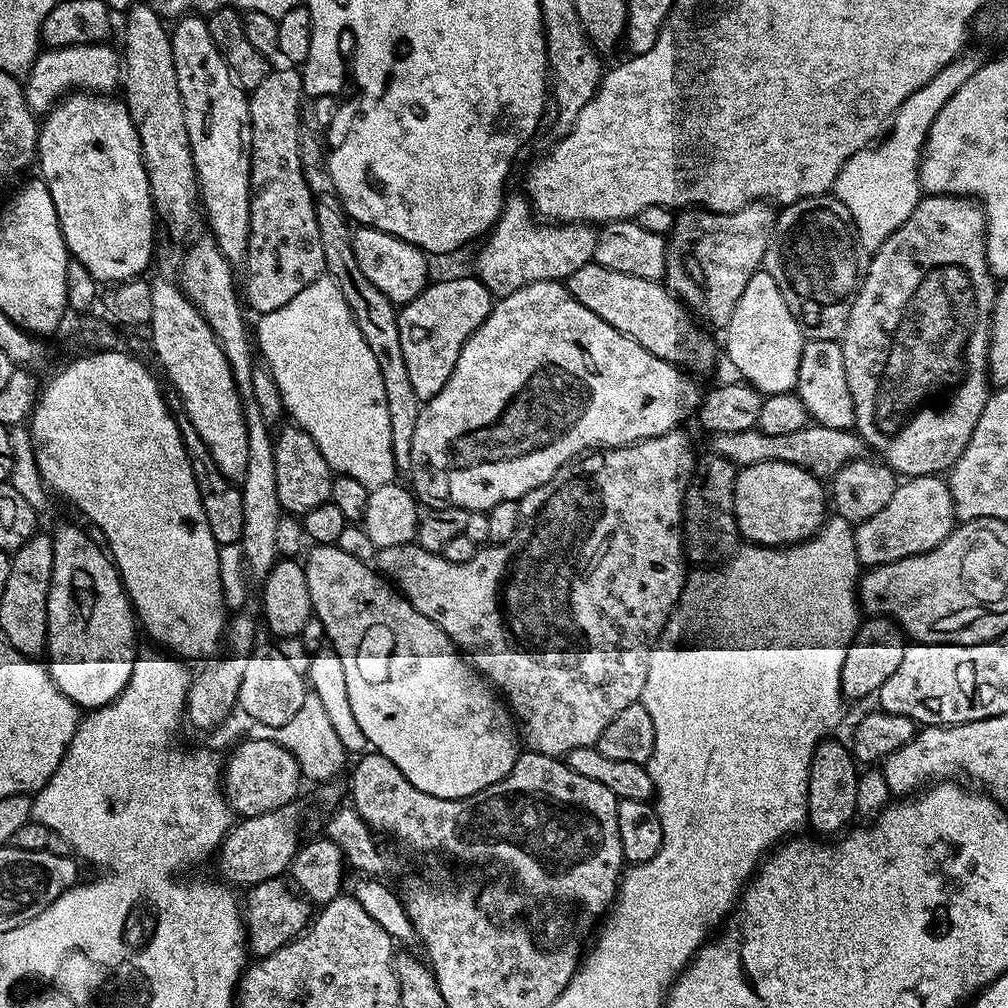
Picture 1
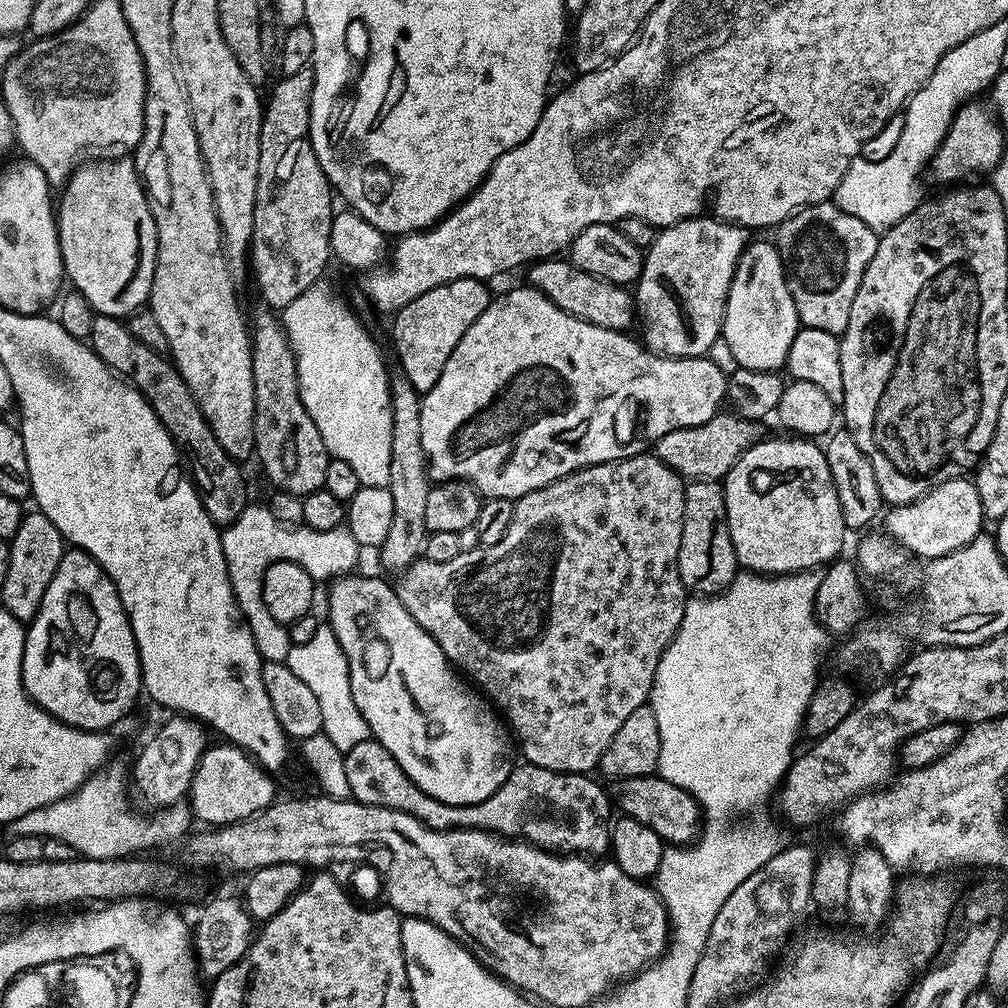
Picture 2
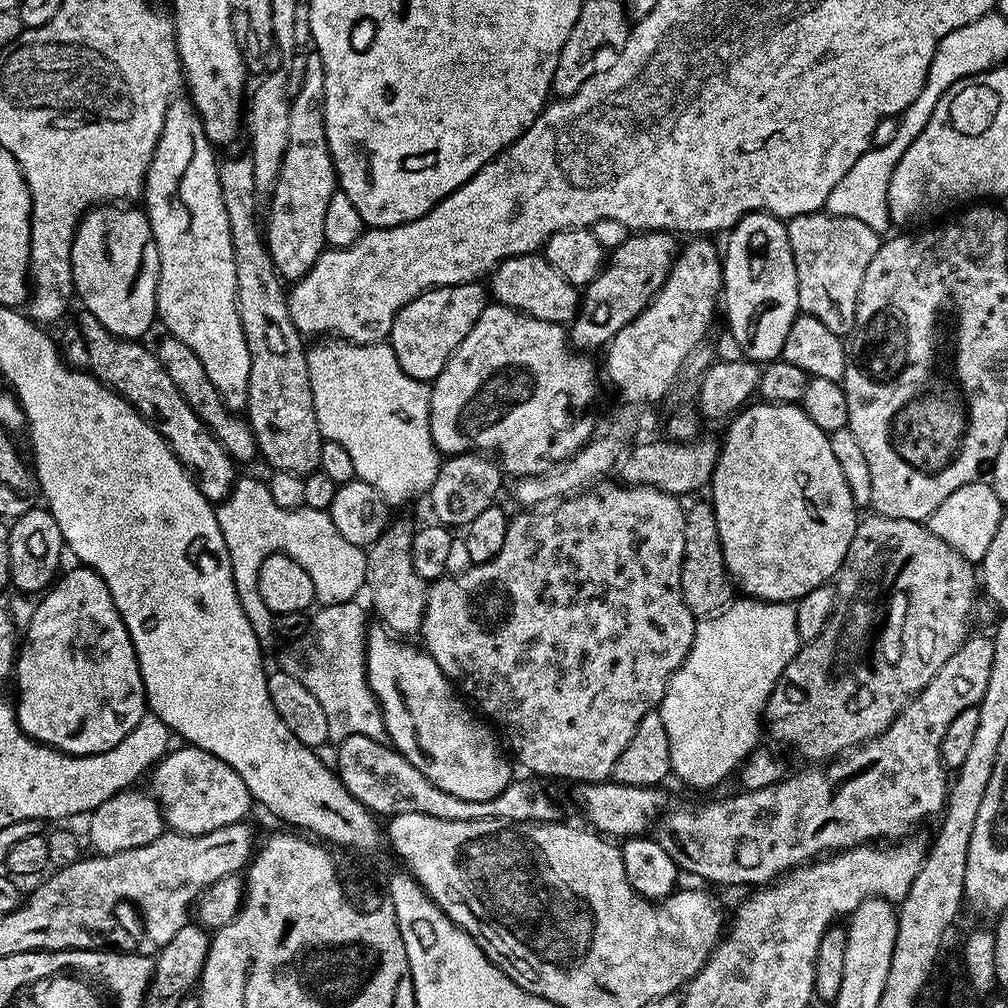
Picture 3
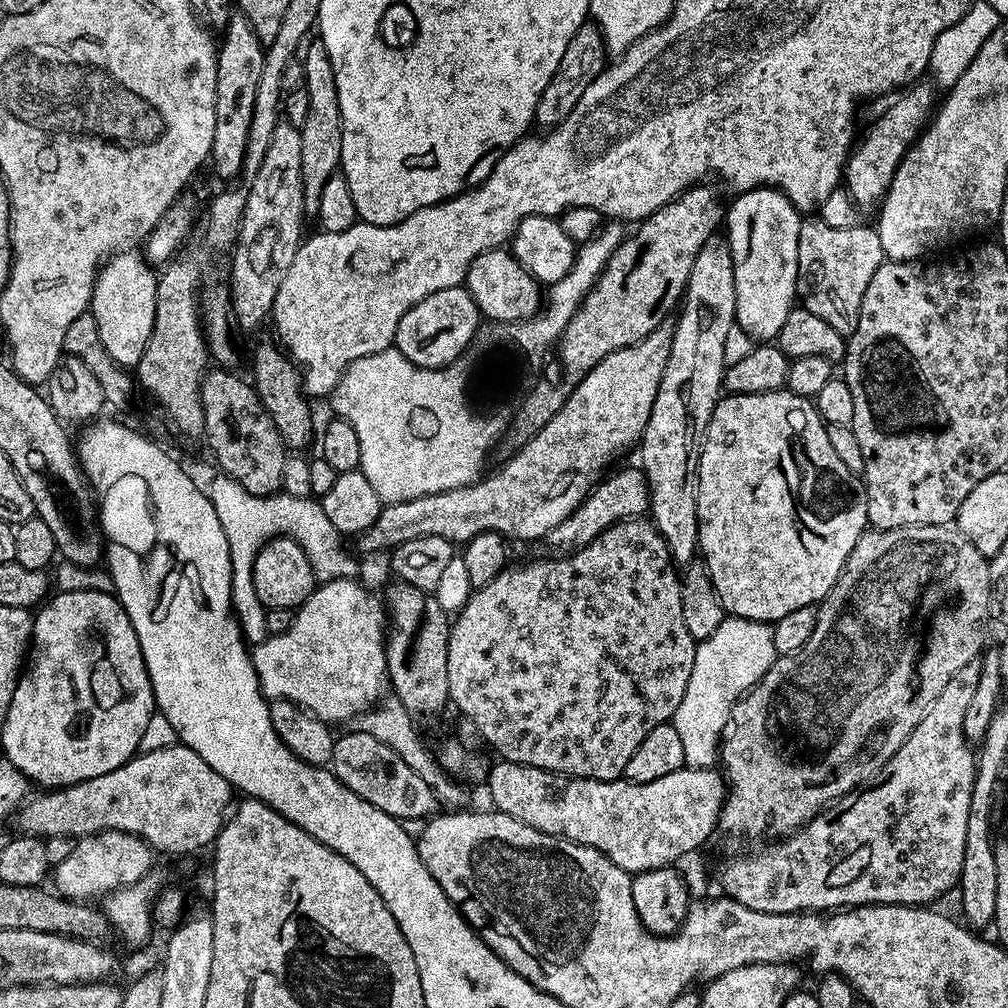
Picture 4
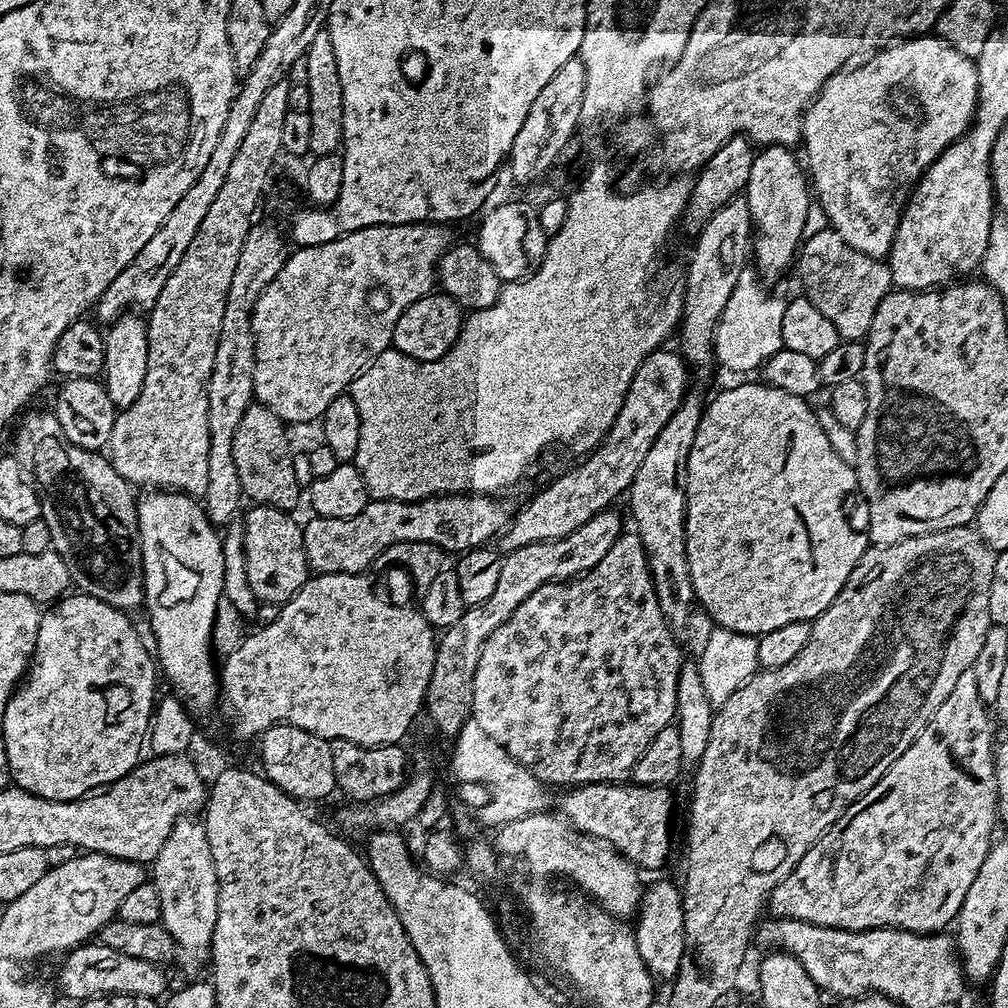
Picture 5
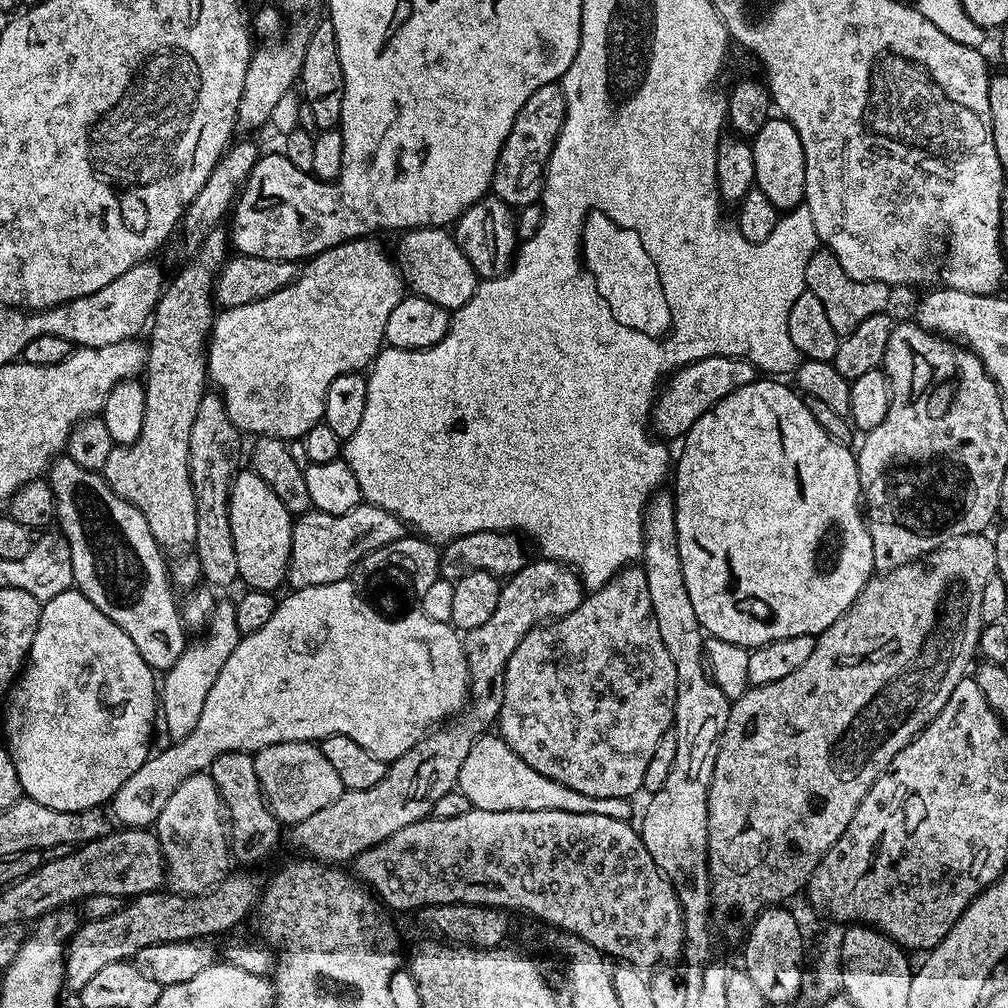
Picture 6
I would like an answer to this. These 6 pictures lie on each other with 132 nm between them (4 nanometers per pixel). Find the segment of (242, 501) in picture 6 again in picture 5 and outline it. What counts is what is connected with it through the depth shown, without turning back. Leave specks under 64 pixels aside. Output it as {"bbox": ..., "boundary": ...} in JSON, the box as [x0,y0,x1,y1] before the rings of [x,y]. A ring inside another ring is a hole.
{"bbox":[242,504,310,605],"boundary":[[[258,504],[249,507],[249,512],[245,511],[242,516],[242,525],[244,528],[244,550],[245,550],[245,568],[246,577],[249,578],[250,588],[253,590],[260,604],[278,604],[283,605],[310,578],[310,569],[306,550],[304,549],[304,529],[301,521],[295,520],[295,515],[283,512],[281,508],[271,508],[265,504]]]}

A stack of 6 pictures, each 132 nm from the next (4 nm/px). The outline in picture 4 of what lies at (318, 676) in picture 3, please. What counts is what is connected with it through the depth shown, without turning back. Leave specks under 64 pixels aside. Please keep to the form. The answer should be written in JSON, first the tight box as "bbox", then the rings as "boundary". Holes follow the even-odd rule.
{"bbox":[355,694,469,809],"boundary":[[[394,694],[389,695],[389,700],[386,700],[355,717],[355,731],[370,734],[374,738],[378,738],[378,742],[386,742],[386,746],[390,746],[394,750],[394,754],[398,754],[398,758],[402,758],[402,762],[406,762],[406,766],[410,766],[410,770],[414,770],[414,774],[418,774],[418,778],[422,778],[422,782],[426,782],[426,786],[430,786],[437,803],[443,809],[467,809],[469,807],[467,790],[456,781],[459,779],[453,778],[440,767],[440,763],[433,753],[432,756],[428,753],[427,746],[416,733],[417,721],[408,713],[406,706],[402,706],[402,702]]]}

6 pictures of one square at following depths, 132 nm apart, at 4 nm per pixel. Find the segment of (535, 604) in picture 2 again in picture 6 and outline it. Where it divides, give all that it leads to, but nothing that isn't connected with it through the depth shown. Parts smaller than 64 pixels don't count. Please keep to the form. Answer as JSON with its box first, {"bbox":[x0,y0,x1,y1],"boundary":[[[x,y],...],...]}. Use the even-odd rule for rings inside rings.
{"bbox":[498,566,676,799],"boundary":[[[629,566],[610,578],[601,588],[585,595],[580,605],[570,614],[560,617],[555,622],[545,622],[531,628],[518,642],[518,650],[510,654],[510,662],[506,662],[504,671],[504,697],[498,717],[498,735],[531,770],[554,782],[568,786],[579,794],[590,798],[622,798],[629,799],[637,791],[643,789],[646,778],[646,766],[650,766],[650,758],[654,758],[654,750],[662,738],[673,727],[676,719],[676,675],[674,662],[670,658],[670,650],[666,650],[666,642],[662,642],[662,634],[658,630],[658,618],[654,618],[654,606],[648,597],[646,574],[643,567]]]}

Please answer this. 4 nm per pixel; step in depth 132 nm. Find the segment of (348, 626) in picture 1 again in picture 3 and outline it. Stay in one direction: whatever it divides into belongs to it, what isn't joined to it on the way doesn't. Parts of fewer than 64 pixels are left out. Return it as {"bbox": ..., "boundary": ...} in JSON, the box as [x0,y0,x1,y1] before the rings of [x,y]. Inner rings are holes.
{"bbox":[364,626,514,802],"boundary":[[[383,626],[375,627],[367,629],[364,657],[368,685],[380,704],[391,747],[446,794],[474,802],[502,794],[514,773],[501,741],[496,741],[497,733],[465,703],[456,685],[427,651],[416,649],[412,642],[397,638]]]}

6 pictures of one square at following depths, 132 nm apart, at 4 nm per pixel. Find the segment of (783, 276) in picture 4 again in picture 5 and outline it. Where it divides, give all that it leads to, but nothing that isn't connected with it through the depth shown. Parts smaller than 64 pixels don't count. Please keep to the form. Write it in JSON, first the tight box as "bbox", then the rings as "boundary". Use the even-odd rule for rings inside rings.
{"bbox":[746,144,810,281],"boundary":[[[769,144],[761,147],[753,155],[750,166],[750,178],[746,189],[754,229],[754,239],[750,248],[754,253],[754,260],[756,256],[755,271],[765,281],[782,275],[791,264],[793,267],[798,249],[805,239],[806,214],[810,207],[810,180],[806,175],[805,165],[798,156],[796,161],[792,152],[795,151],[791,147]]]}

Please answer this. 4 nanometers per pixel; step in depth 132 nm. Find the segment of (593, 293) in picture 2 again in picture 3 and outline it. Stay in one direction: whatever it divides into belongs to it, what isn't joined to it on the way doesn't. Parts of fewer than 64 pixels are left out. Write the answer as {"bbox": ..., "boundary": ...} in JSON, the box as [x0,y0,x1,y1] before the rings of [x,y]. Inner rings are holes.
{"bbox":[490,254,581,326],"boundary":[[[543,254],[531,256],[515,256],[501,262],[490,273],[490,296],[495,303],[505,304],[508,308],[517,308],[527,316],[538,318],[542,322],[554,322],[565,326],[571,325],[572,319],[580,311],[581,293],[566,282],[550,262],[546,262]]]}

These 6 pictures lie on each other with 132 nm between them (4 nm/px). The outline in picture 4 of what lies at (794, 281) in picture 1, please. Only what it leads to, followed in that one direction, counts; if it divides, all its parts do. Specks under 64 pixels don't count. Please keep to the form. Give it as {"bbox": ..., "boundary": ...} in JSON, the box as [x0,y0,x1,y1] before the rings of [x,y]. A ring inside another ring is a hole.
{"bbox":[796,218,886,338],"boundary":[[[804,218],[798,230],[796,294],[799,303],[810,310],[810,314],[818,314],[822,322],[830,322],[845,338],[858,326],[866,286],[870,286],[874,270],[886,259],[875,227],[864,227],[826,226],[819,218]]]}

